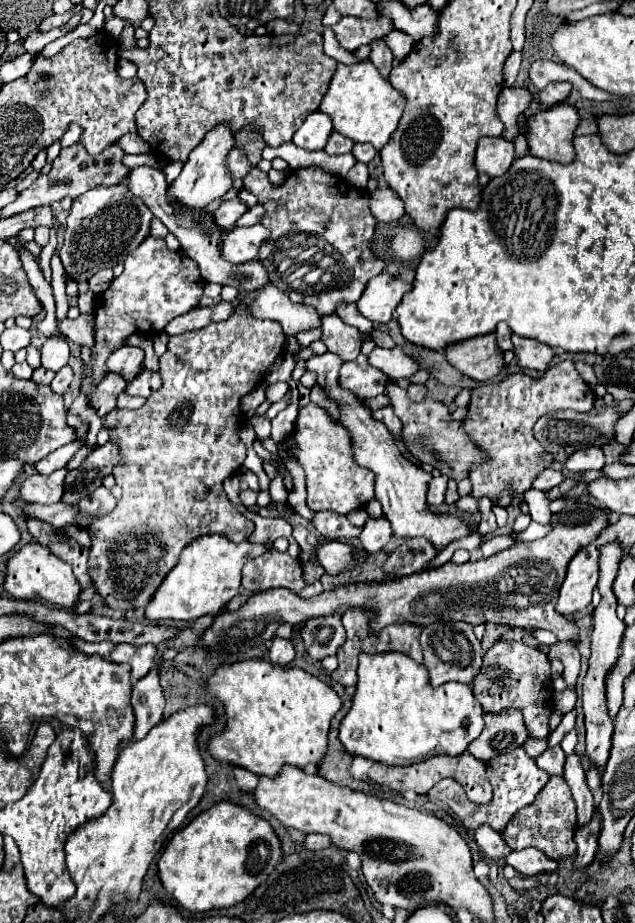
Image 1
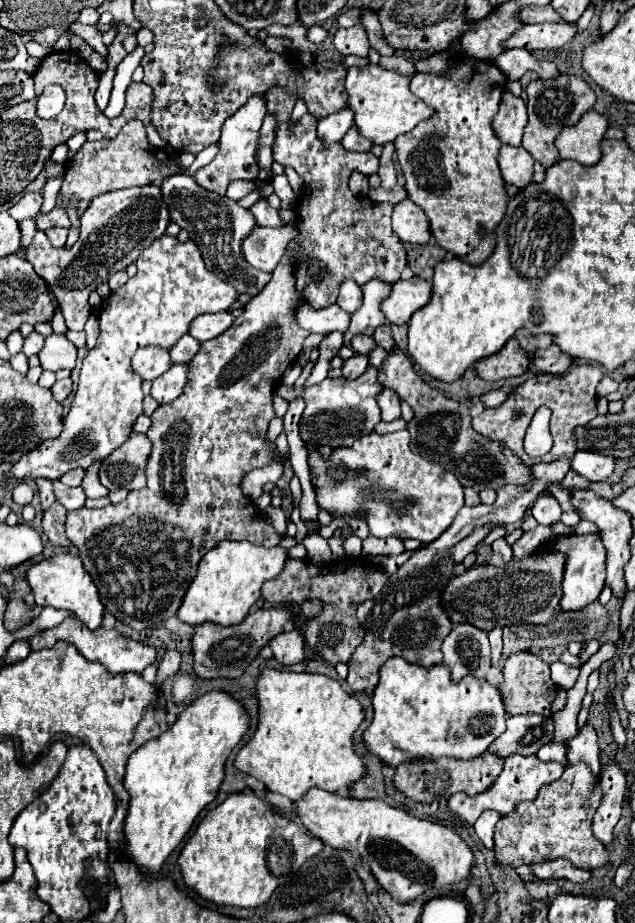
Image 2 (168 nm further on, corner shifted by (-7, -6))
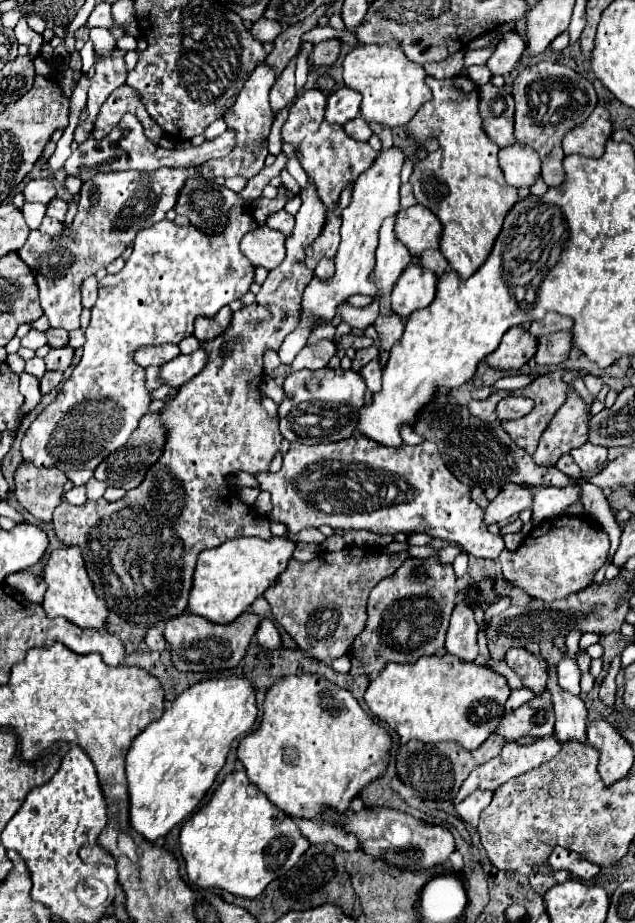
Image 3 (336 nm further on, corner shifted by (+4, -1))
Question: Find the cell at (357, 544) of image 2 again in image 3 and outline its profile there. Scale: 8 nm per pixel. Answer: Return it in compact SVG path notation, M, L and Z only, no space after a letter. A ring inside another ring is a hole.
M309 528L302 530L297 534L289 534L289 538L291 538L293 541L301 540L302 542L315 543L319 545L326 539L326 536L318 529Z

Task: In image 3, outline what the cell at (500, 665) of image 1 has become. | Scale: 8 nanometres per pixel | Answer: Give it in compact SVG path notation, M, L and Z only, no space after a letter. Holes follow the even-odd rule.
M511 648L505 656L505 662L521 676L523 684L535 692L543 694L547 684L547 664L543 658L533 656L525 648Z

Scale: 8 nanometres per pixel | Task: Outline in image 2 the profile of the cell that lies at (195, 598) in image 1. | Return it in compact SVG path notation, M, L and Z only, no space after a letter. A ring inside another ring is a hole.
M220 541L200 559L198 573L184 595L176 617L188 625L202 625L208 621L218 625L240 623L250 607L260 599L262 583L280 575L286 559L288 555L282 547L266 549L248 541Z

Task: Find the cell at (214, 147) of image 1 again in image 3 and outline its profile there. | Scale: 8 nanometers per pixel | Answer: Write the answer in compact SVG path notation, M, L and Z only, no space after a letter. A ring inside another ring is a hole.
M261 62L253 74L249 76L249 80L245 82L241 94L237 96L235 104L225 112L225 122L229 128L237 130L237 144L233 148L233 152L225 158L219 160L209 160L201 166L201 174L203 178L215 178L215 176L223 176L223 178L231 178L231 176L243 176L243 178L253 178L255 174L259 174L259 170L265 166L265 158L267 158L267 136L273 124L273 110L269 104L269 90L275 84L275 70Z

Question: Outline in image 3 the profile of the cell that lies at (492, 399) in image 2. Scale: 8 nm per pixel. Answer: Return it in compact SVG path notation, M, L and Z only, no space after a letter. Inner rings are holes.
M517 374L517 376L507 376L507 378L501 378L495 388L497 390L519 390L519 388L527 388L535 378L531 376L525 376L525 374Z

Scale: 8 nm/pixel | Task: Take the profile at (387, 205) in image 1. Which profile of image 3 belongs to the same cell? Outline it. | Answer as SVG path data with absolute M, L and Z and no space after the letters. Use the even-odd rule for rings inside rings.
M411 206L397 212L397 238L407 246L411 256L421 256L429 248L439 248L443 226L425 206Z

